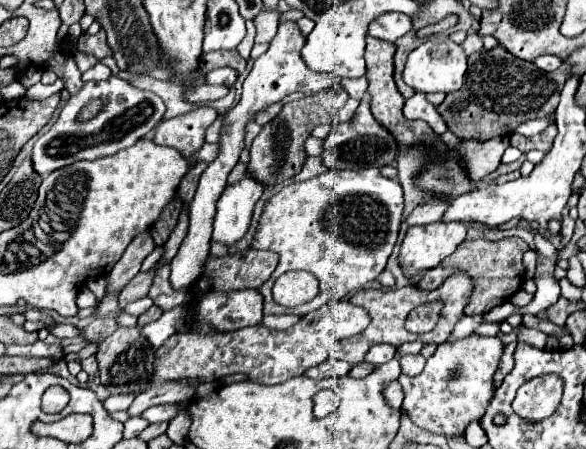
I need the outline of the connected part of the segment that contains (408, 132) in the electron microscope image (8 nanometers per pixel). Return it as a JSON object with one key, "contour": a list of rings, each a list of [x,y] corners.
{"contour":[[[366,35],[366,79],[368,79],[368,93],[372,95],[372,103],[370,103],[372,113],[396,137],[398,145],[414,145],[414,143],[428,141],[434,135],[428,129],[428,125],[424,125],[422,121],[410,121],[402,113],[404,97],[400,95],[400,91],[394,83],[394,65],[392,65],[394,53],[396,53],[394,43],[380,41],[380,39],[374,39],[374,37]]]}

